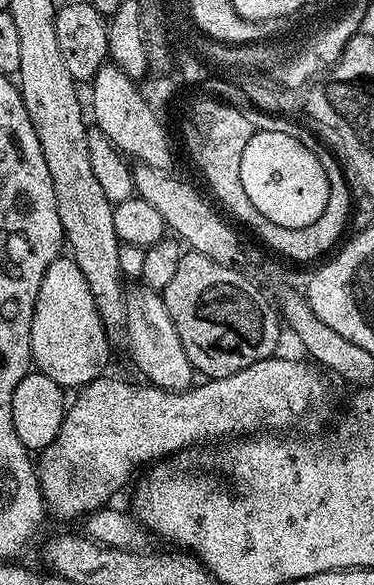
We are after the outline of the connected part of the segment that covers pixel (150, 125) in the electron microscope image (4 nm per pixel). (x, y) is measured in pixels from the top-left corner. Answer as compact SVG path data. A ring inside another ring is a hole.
M110 62L99 68L95 79L90 81L91 104L89 100L89 112L95 115L94 127L100 128L113 142L115 149L124 157L132 161L148 164L154 168L170 169L171 165L171 140L163 129L163 120L156 109L143 101L144 94L141 88L134 85L129 77ZM132 156L132 157L131 157Z

